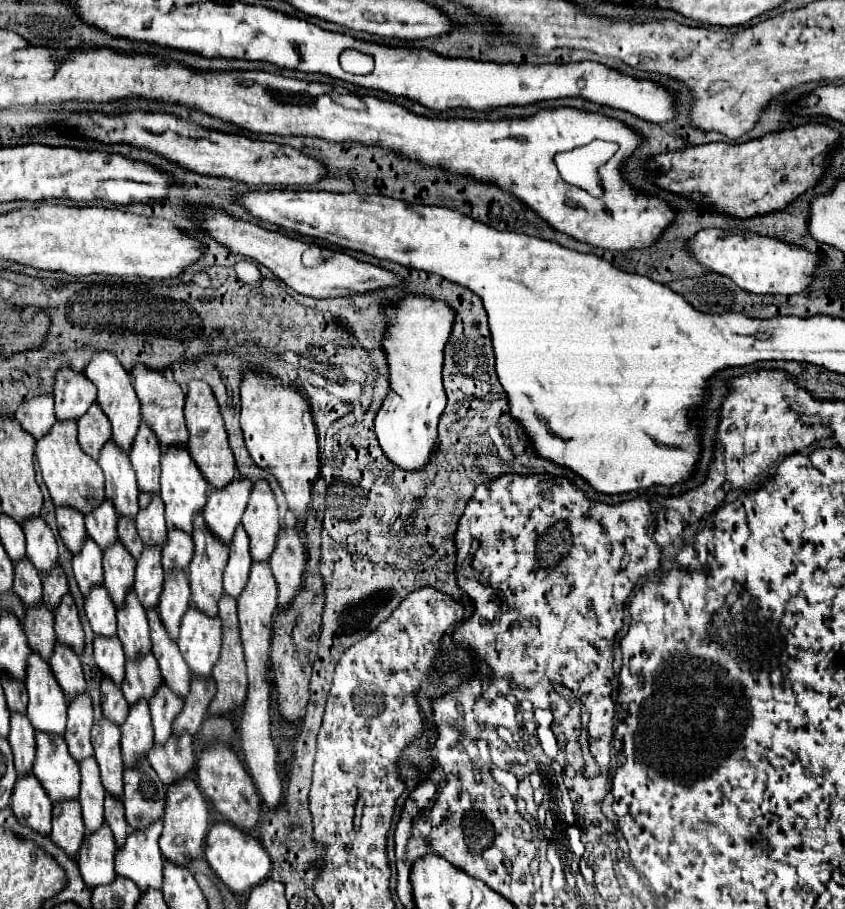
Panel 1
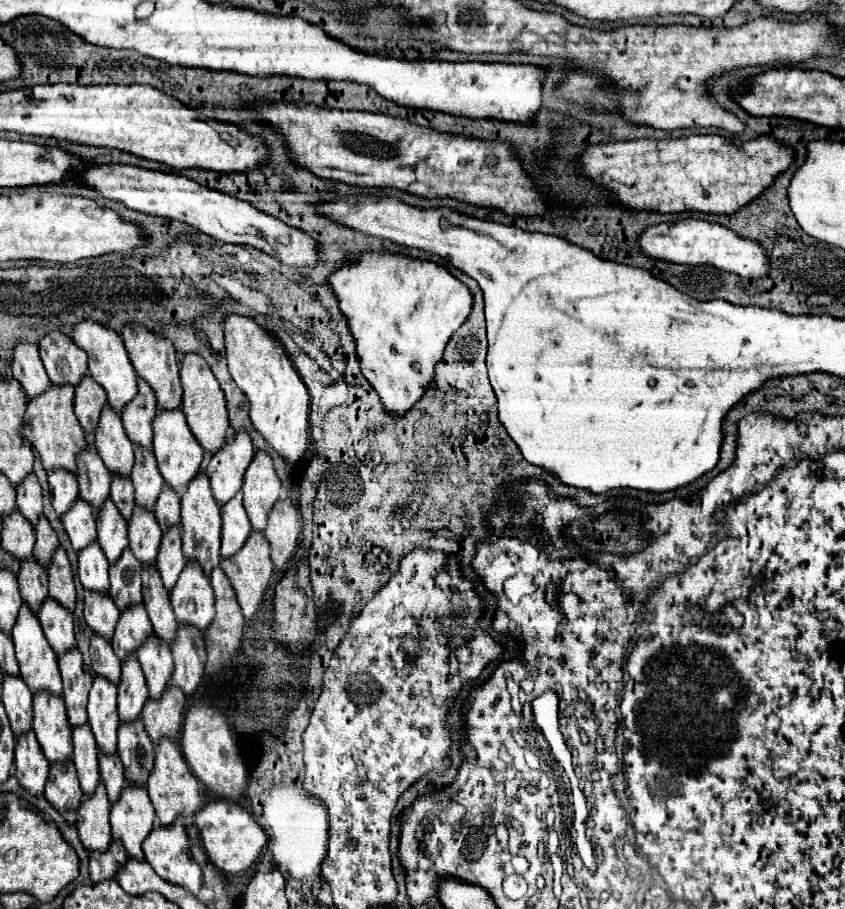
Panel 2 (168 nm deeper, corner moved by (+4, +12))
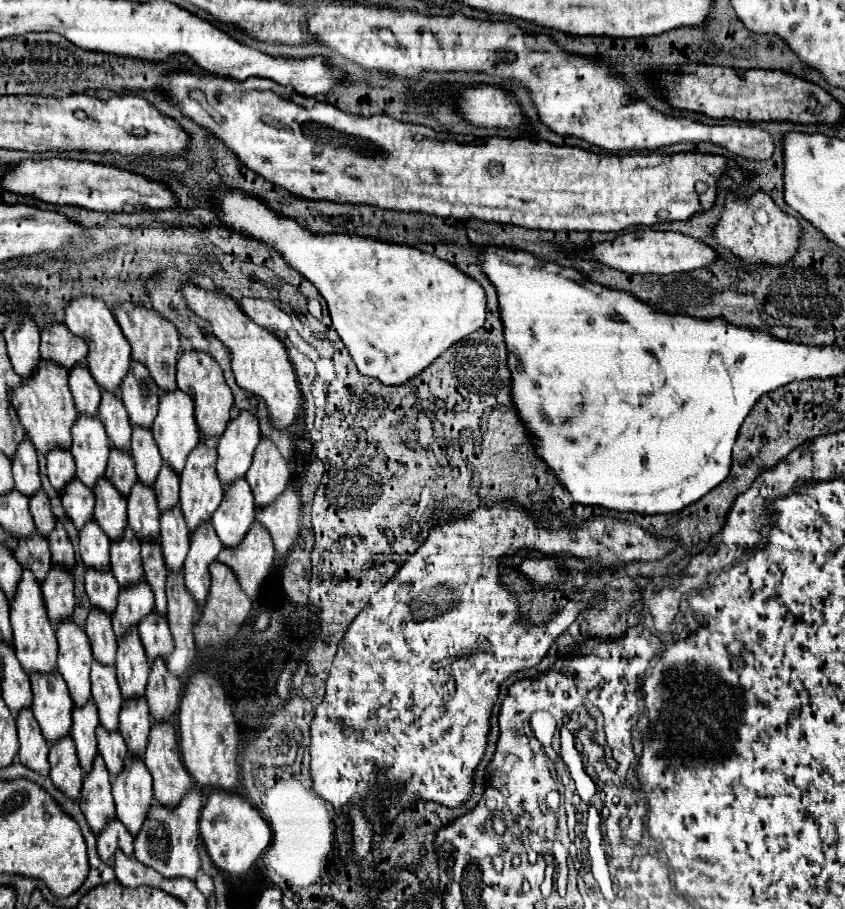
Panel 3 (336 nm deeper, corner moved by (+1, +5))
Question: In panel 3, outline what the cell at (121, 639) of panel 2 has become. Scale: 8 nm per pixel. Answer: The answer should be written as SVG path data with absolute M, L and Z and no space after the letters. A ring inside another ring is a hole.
M146 581L122 589L118 597L116 613L112 615L112 627L116 637L120 639L124 633L136 627L148 613L152 613L152 609L154 609L154 597Z

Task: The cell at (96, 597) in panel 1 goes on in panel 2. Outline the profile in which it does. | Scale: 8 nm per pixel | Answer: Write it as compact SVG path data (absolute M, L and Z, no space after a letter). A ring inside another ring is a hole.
M99 542L85 546L79 552L79 580L85 590L109 592L109 560L101 550Z

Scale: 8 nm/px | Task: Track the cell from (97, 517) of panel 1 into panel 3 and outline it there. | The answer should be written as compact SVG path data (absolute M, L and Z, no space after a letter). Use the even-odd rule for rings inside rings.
M78 417L72 427L70 453L76 461L76 477L88 485L88 489L94 489L106 473L110 453L110 441L98 417Z

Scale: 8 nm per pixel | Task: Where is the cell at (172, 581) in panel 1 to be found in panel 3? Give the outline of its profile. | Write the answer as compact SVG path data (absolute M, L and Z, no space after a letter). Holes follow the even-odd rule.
M174 507L160 517L160 547L164 561L170 573L180 573L184 559L190 549L190 531L180 513L180 507Z

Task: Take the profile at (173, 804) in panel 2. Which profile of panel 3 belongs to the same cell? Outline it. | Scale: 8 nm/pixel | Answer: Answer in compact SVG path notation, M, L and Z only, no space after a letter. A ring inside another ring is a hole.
M154 723L152 731L150 731L150 741L148 741L148 749L144 753L144 763L148 767L148 771L154 777L154 799L166 807L172 809L176 805L180 805L180 801L184 799L184 795L194 787L194 781L190 777L190 773L186 771L180 751L178 751L178 743L176 743L176 729L172 723Z

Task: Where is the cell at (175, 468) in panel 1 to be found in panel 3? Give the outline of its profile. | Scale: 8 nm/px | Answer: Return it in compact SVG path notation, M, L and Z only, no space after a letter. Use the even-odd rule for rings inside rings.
M182 391L162 393L160 409L158 409L158 415L156 415L154 425L152 425L152 435L156 439L156 445L160 449L162 459L172 467L172 471L176 471L180 475L184 465L186 465L186 457L200 443L200 433L198 433L198 427L194 421L194 403L186 393L182 393Z

